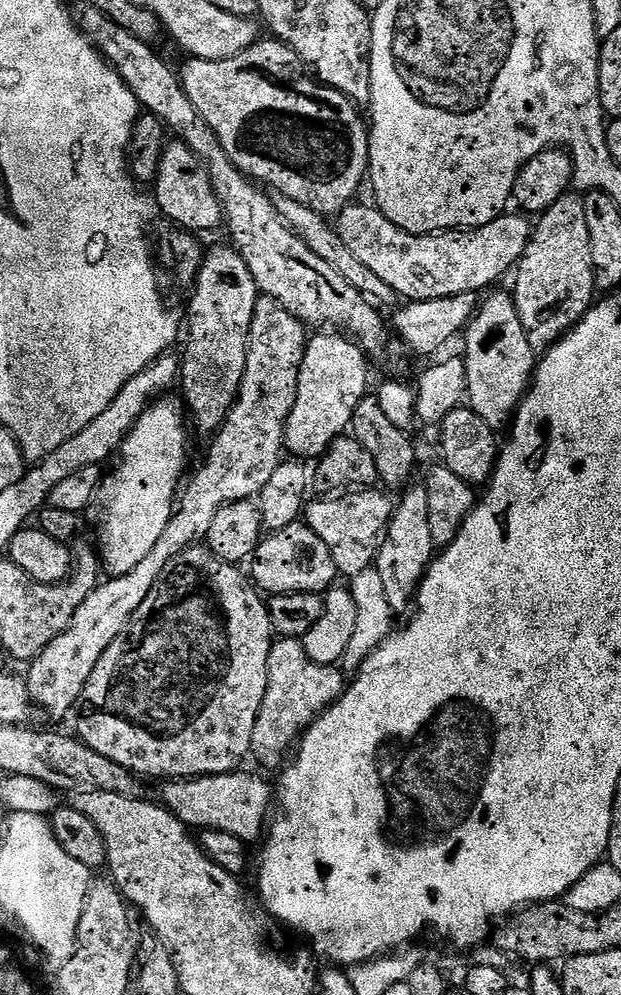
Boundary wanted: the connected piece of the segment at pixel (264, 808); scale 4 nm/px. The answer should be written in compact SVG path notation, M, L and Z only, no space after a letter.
M237 770L235 772L223 772L217 776L194 776L191 778L172 778L167 781L168 784L164 788L163 807L179 818L182 823L187 824L189 829L218 830L226 834L234 834L234 838L245 842L259 841L265 835L266 825L270 820L270 812L268 816L268 803L271 805L274 800L274 788L270 783L267 784L260 776L255 776L252 772L244 772L245 770Z

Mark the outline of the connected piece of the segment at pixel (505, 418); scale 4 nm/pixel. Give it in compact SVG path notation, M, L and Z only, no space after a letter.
M489 291L479 301L476 315L464 329L462 359L468 388L467 407L478 414L486 425L500 430L503 424L504 427L511 425L529 390L538 363L538 353L530 346L530 338L526 338L513 293L496 291Z

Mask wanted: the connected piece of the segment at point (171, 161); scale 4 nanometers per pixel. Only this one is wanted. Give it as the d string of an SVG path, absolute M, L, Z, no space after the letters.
M169 143L160 156L160 169L154 181L154 203L161 213L173 220L177 229L193 234L212 232L222 224L220 199L212 185L208 168L188 147Z

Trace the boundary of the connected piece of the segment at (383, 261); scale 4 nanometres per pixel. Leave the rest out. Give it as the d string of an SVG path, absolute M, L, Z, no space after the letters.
M353 202L347 208L343 208L335 217L334 227L339 232L342 242L350 246L350 251L369 270L374 270L374 274L378 274L378 278L382 278L382 282L386 282L386 286L390 286L396 292L397 297L408 302L446 298L467 292L480 294L491 289L495 285L492 284L495 280L502 279L507 272L509 275L515 269L529 240L532 239L533 225L529 217L524 214L515 214L516 216L502 214L494 218L494 222L486 222L486 226L478 226L471 230L453 230L437 232L431 236L419 236L394 226L394 222L390 222L390 218L382 215L380 209L371 203L368 203L369 205L360 203Z

